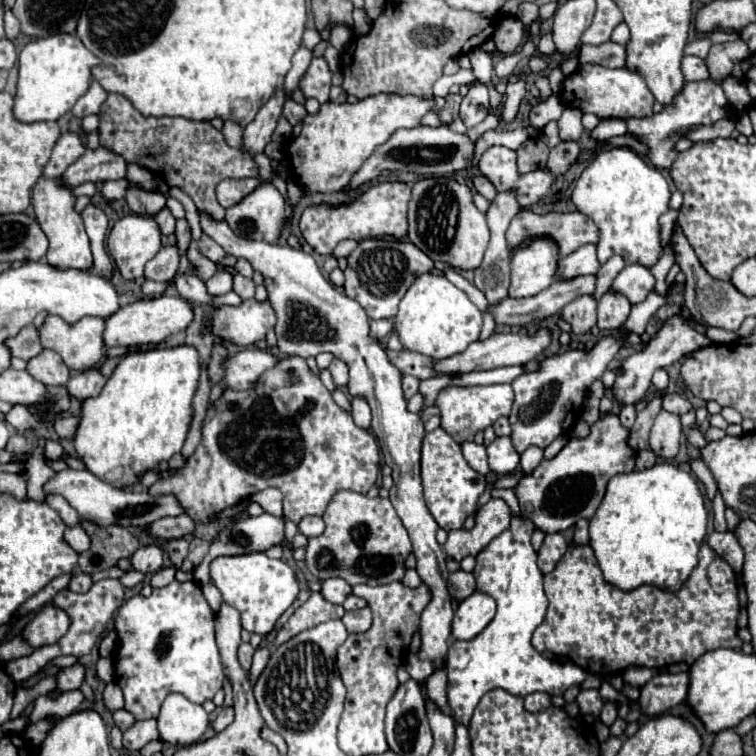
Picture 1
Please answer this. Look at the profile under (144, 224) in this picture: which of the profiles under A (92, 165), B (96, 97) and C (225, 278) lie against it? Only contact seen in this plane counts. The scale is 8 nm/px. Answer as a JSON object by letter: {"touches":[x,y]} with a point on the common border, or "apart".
{"A":"apart","B":"apart","C":"apart"}

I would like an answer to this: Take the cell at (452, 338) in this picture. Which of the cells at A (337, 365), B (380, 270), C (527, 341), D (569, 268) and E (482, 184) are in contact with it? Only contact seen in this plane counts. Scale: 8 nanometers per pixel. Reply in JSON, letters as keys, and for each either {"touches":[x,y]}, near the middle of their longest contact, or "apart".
{"A":"apart","B":{"touches":[407,290]},"C":{"touches":[459,352]},"D":"apart","E":"apart"}

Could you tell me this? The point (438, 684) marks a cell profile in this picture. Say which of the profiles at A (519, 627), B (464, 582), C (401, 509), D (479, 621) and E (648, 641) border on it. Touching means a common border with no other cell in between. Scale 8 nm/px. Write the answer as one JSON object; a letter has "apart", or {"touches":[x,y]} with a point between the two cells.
{"A":{"touches":[446,692]},"B":"apart","C":{"touches":[433,674]},"D":"apart","E":"apart"}

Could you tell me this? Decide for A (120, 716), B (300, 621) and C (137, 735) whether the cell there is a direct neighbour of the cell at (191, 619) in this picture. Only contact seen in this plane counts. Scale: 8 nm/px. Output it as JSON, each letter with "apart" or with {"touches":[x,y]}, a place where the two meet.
{"A":{"touches":[131,713]},"B":"apart","C":{"touches":[146,719]}}

